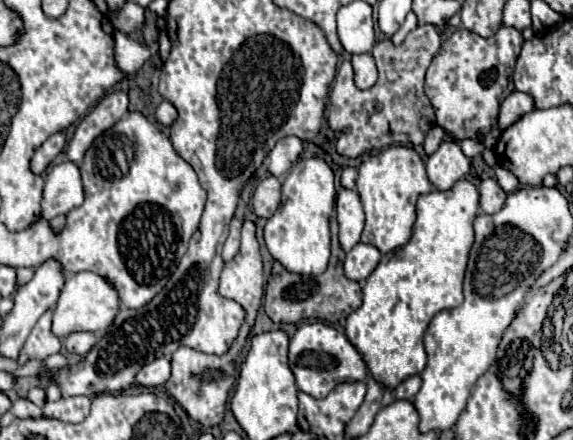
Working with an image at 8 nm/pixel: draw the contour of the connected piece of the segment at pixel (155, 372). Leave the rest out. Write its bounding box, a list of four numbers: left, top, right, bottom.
[136,357,170,387]

